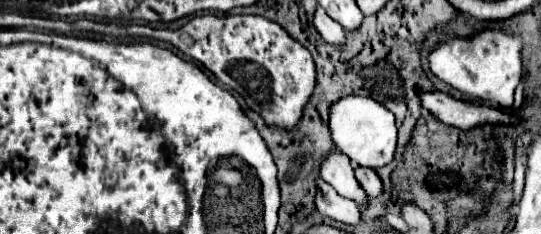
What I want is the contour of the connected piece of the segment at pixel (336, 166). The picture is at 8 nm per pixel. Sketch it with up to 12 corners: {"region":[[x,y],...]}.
{"region":[[328,153],[320,177],[342,197],[366,203],[352,163],[344,153]]}

